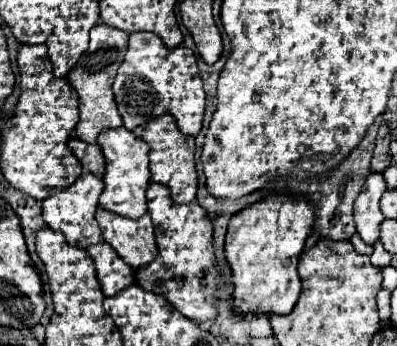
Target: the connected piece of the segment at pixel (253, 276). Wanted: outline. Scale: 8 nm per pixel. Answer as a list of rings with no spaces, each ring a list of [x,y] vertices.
[[[270,195],[230,219],[224,253],[232,271],[232,309],[238,315],[288,315],[300,295],[298,259],[314,225],[314,207],[304,197]]]

